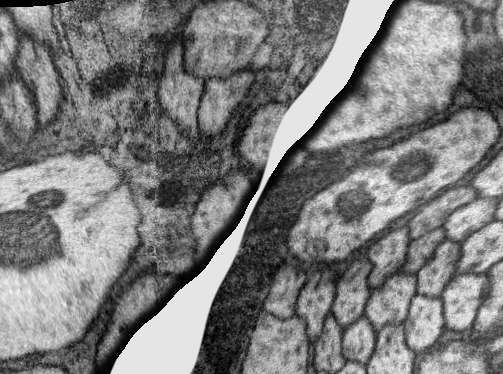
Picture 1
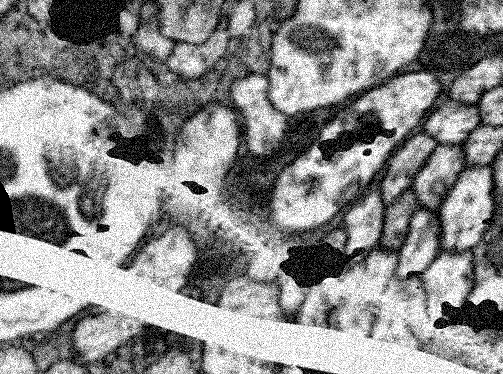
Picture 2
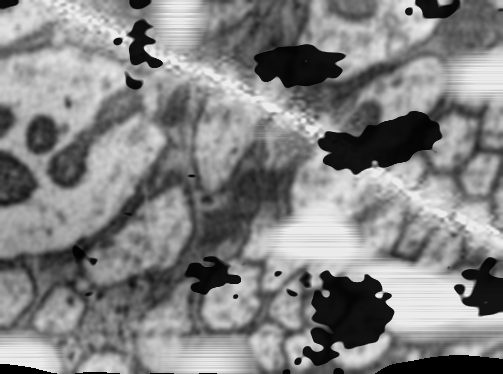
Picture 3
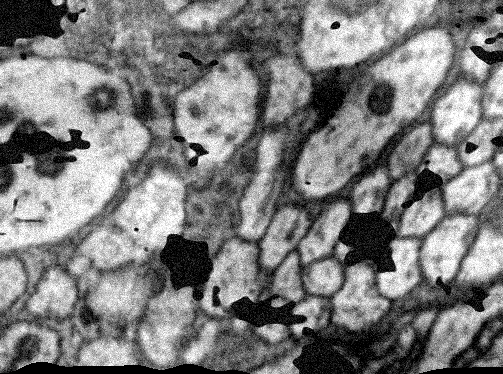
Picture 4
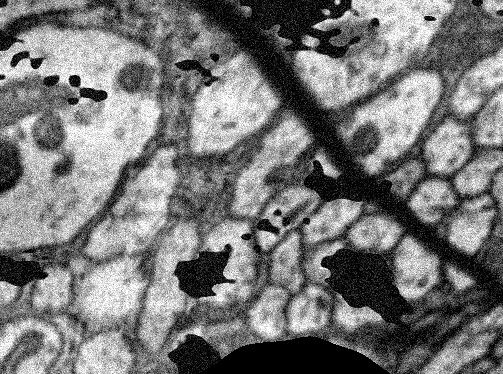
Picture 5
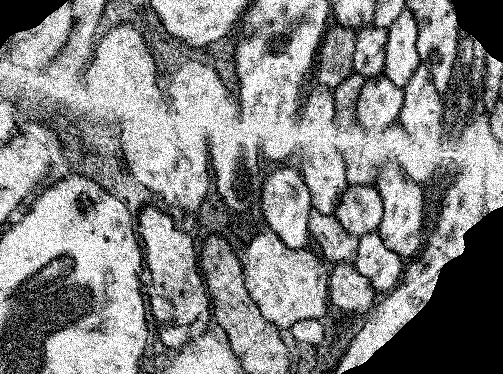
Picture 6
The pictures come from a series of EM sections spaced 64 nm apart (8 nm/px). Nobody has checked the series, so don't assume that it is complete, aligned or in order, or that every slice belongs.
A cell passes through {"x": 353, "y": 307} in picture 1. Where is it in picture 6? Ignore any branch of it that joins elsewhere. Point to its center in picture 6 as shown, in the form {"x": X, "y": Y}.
{"x": 324, "y": 171}

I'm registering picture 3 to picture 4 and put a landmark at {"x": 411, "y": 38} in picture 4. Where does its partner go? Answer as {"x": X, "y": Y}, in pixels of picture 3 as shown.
{"x": 414, "y": 57}

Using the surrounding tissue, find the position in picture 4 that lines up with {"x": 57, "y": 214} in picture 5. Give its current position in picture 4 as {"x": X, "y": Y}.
{"x": 51, "y": 211}

